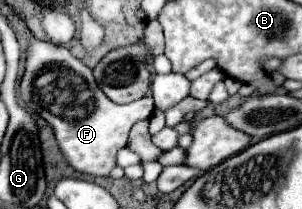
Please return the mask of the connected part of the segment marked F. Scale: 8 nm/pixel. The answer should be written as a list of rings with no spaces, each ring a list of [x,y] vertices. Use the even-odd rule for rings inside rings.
[[[35,36],[29,38],[27,46],[27,66],[19,84],[19,98],[23,106],[39,114],[55,134],[61,154],[67,164],[89,176],[107,176],[115,166],[115,154],[127,146],[127,134],[131,126],[139,120],[145,120],[153,112],[153,98],[145,96],[137,102],[119,106],[111,102],[79,58],[69,50],[51,42],[43,42]]]

